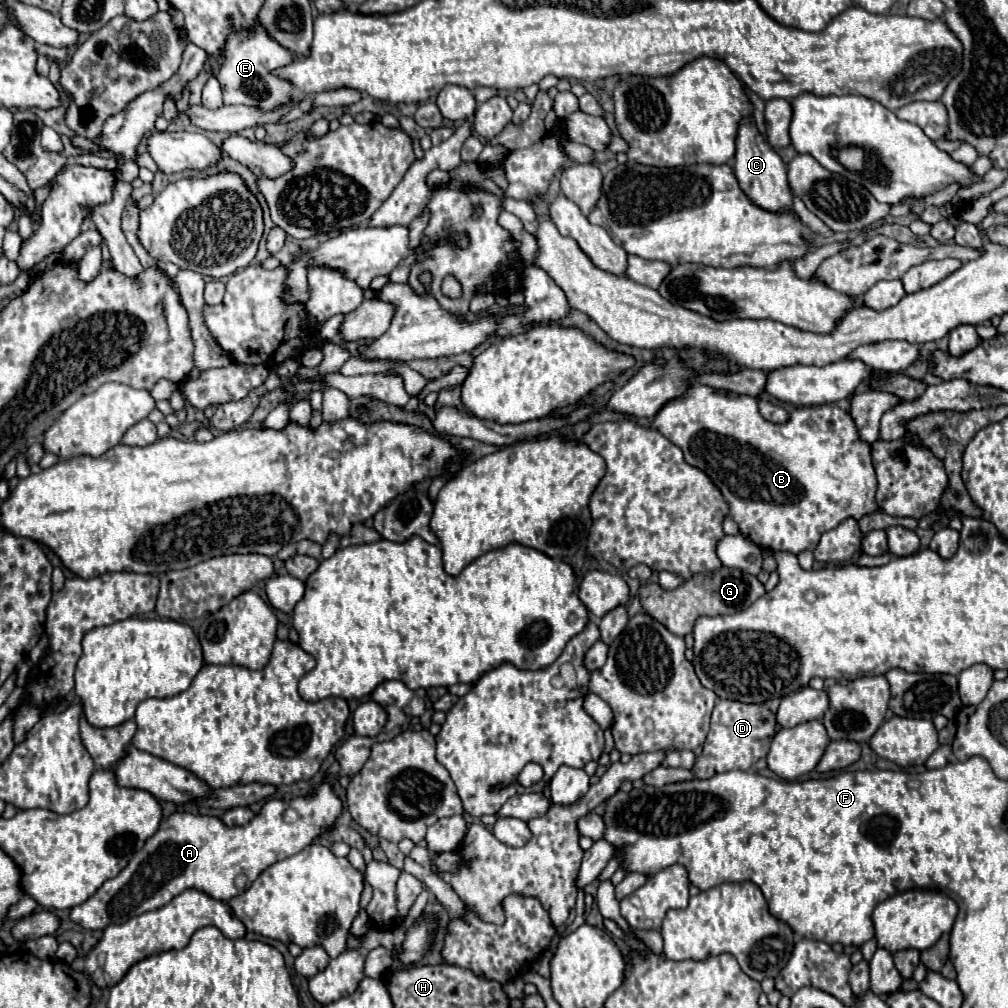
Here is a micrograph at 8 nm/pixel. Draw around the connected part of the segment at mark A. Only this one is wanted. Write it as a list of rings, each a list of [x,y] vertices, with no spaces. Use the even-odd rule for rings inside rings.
[[[330,782],[318,786],[318,792],[310,798],[296,798],[290,802],[268,800],[260,814],[256,814],[246,826],[228,828],[216,816],[176,812],[160,822],[158,832],[140,852],[136,852],[136,856],[132,856],[128,866],[116,878],[106,880],[90,900],[70,910],[70,920],[82,928],[104,930],[110,924],[124,924],[134,916],[156,910],[188,888],[202,890],[214,900],[228,902],[236,894],[248,890],[262,870],[308,846],[318,834],[334,824],[340,812],[342,802],[332,792]],[[288,808],[298,814],[294,822],[284,820]]]

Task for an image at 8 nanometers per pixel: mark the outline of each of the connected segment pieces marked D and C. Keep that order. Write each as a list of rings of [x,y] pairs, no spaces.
[[[718,700],[712,712],[712,726],[702,746],[702,754],[696,758],[692,772],[696,778],[712,778],[718,772],[750,770],[754,762],[768,754],[772,736],[776,734],[776,718],[766,706],[742,704],[736,700]]]
[[[744,120],[740,124],[734,160],[736,160],[738,184],[740,184],[742,192],[748,196],[748,200],[752,200],[752,204],[756,204],[758,208],[764,208],[766,212],[774,212],[774,214],[794,214],[792,192],[790,192],[788,180],[786,180],[786,166],[784,166],[782,158],[778,156],[778,152],[774,152],[764,142],[764,138],[760,136],[760,132],[756,130],[752,120]]]

